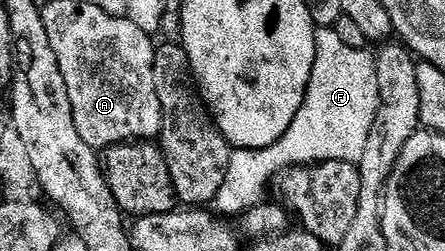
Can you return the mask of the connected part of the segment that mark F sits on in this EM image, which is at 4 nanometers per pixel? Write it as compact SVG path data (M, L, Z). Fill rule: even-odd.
M320 27L316 30L316 61L312 65L312 77L306 86L306 96L284 137L280 137L272 145L255 151L231 150L228 169L224 177L224 185L220 185L220 193L216 193L212 204L219 216L241 216L252 207L263 202L262 194L266 191L266 182L286 170L287 167L309 165L311 163L327 163L328 161L344 161L357 164L364 153L364 145L368 145L368 133L372 133L372 125L378 112L378 82L376 81L376 65L374 55L369 50L353 48L340 41L339 34L333 27Z

